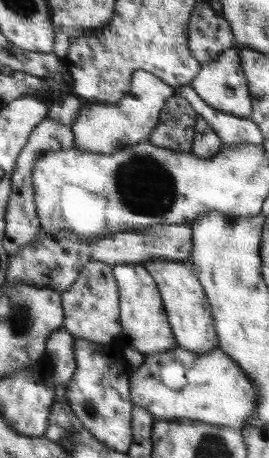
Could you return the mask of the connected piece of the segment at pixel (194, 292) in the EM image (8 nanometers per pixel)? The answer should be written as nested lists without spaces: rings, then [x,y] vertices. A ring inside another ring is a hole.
[[[155,259],[142,264],[154,277],[165,303],[167,318],[174,331],[178,346],[192,352],[207,353],[219,348],[218,331],[214,326],[214,315],[209,298],[203,290],[197,272],[189,263]]]

